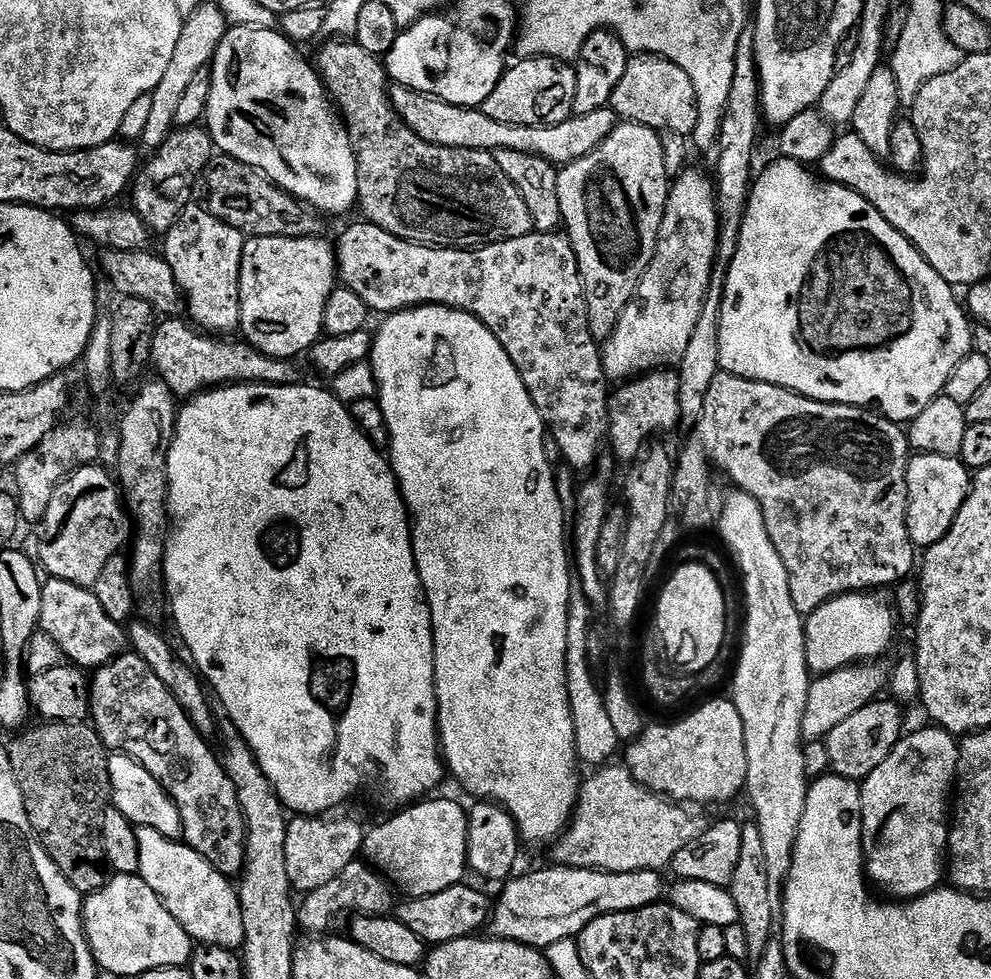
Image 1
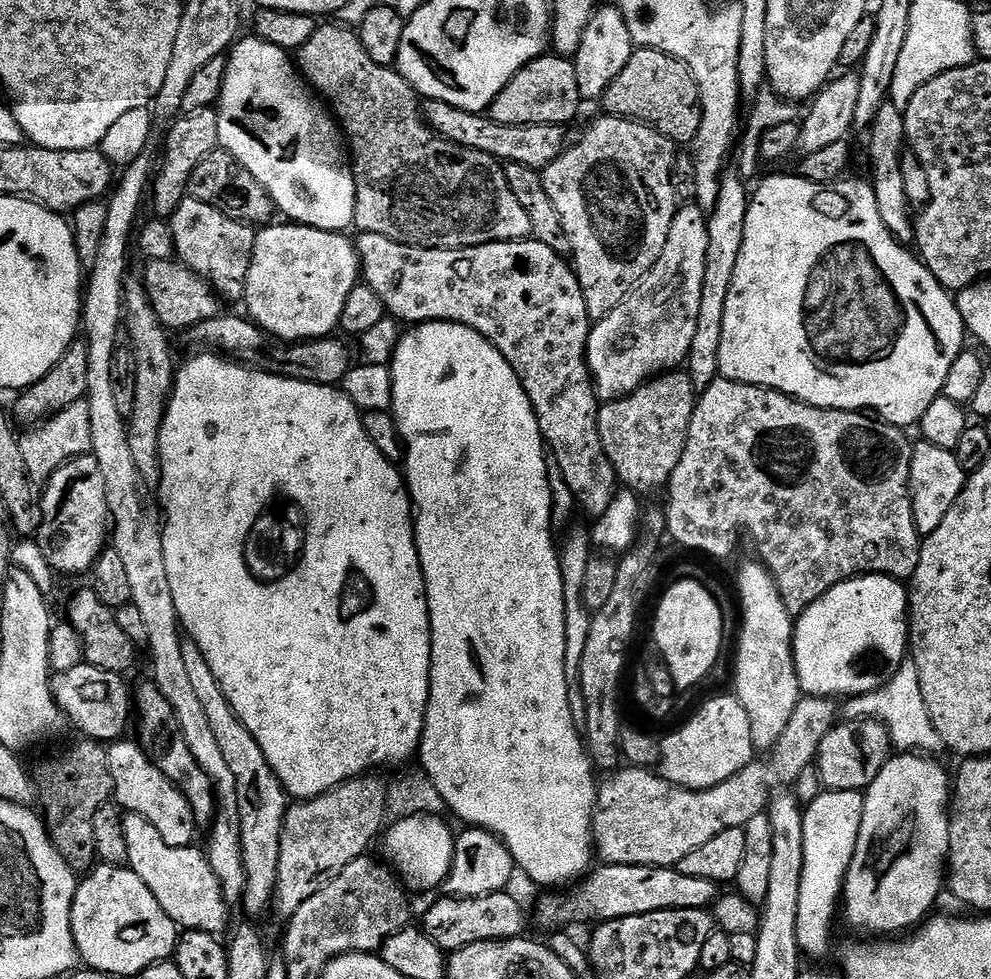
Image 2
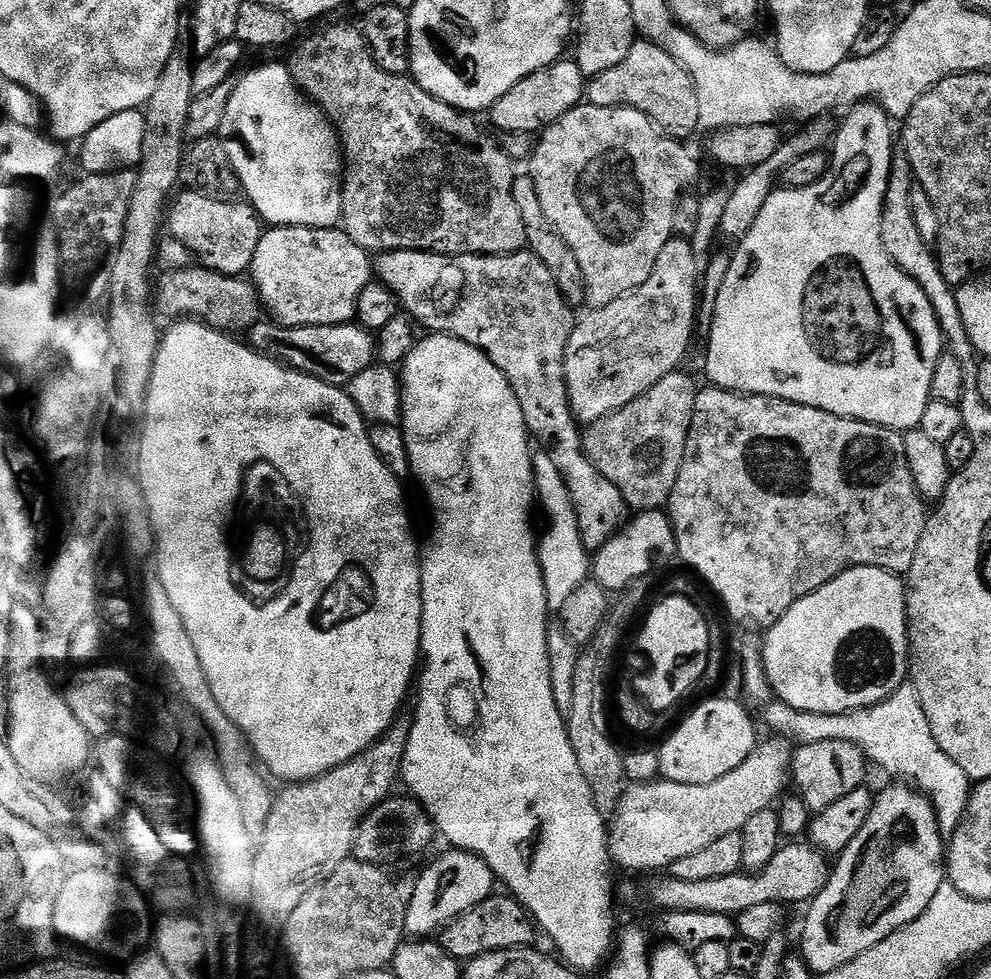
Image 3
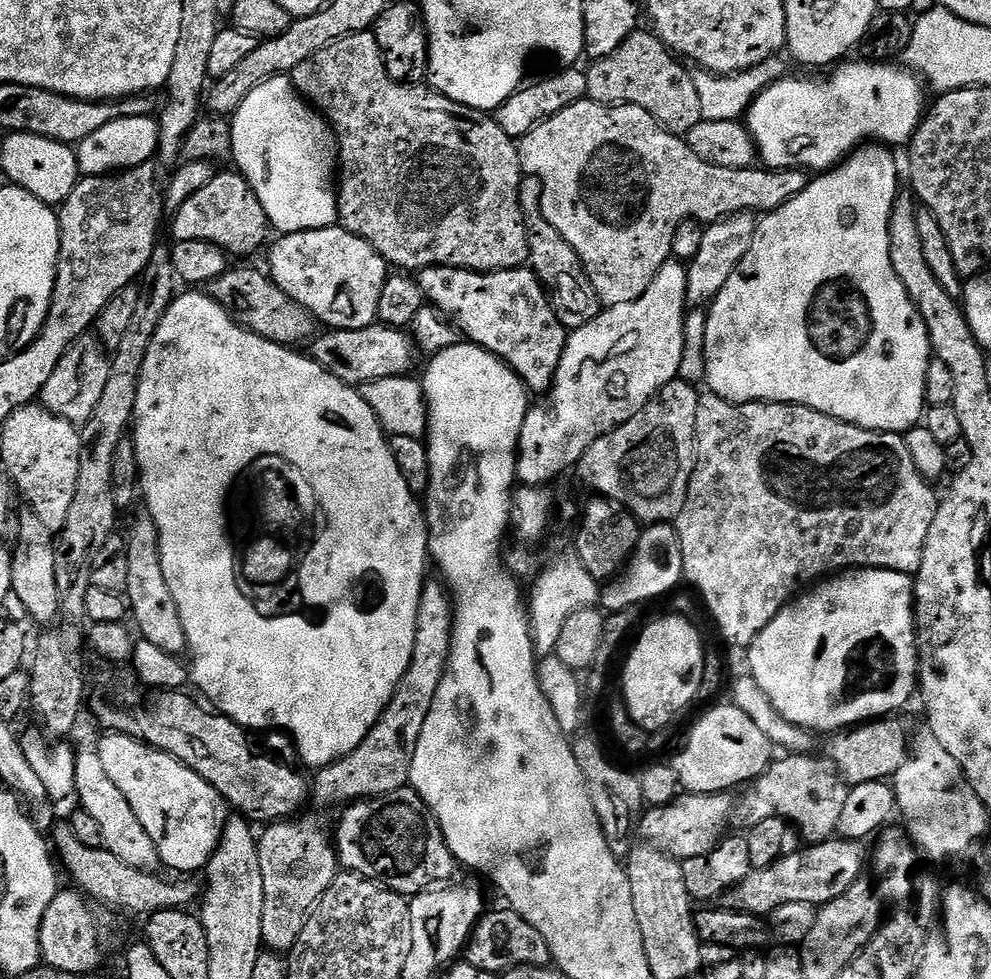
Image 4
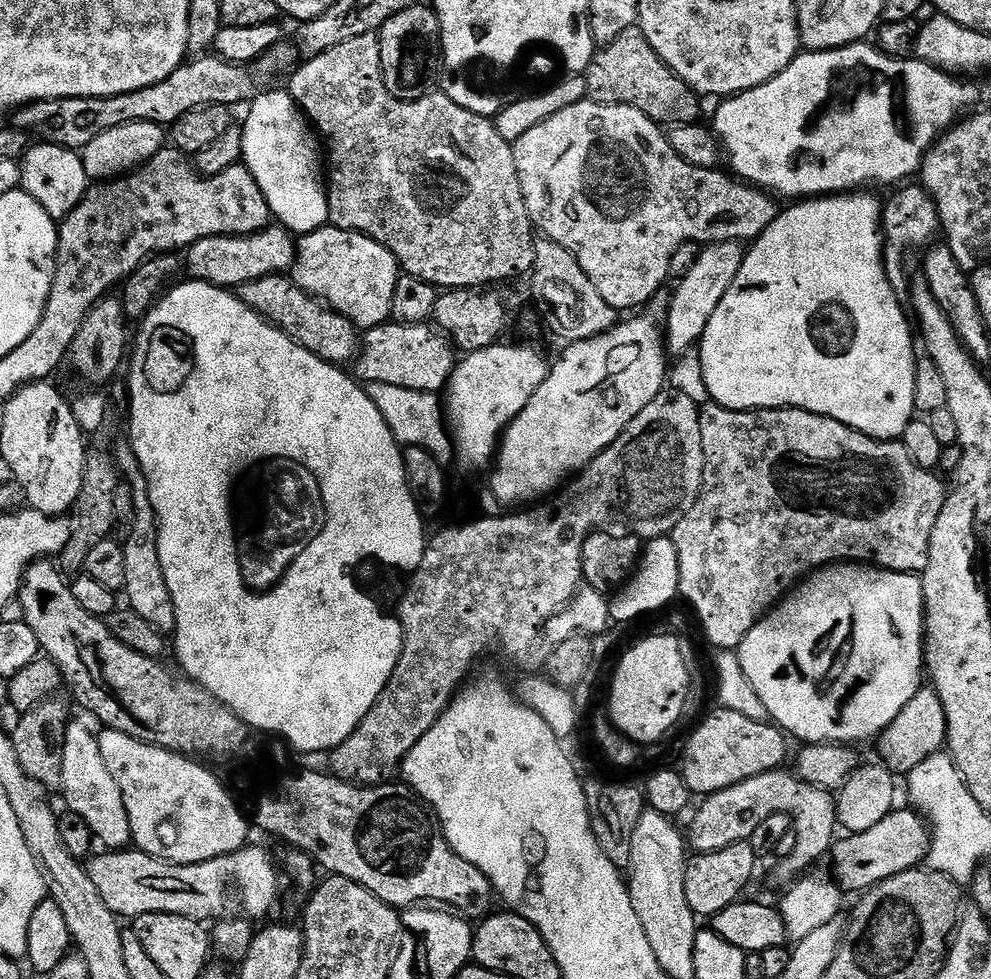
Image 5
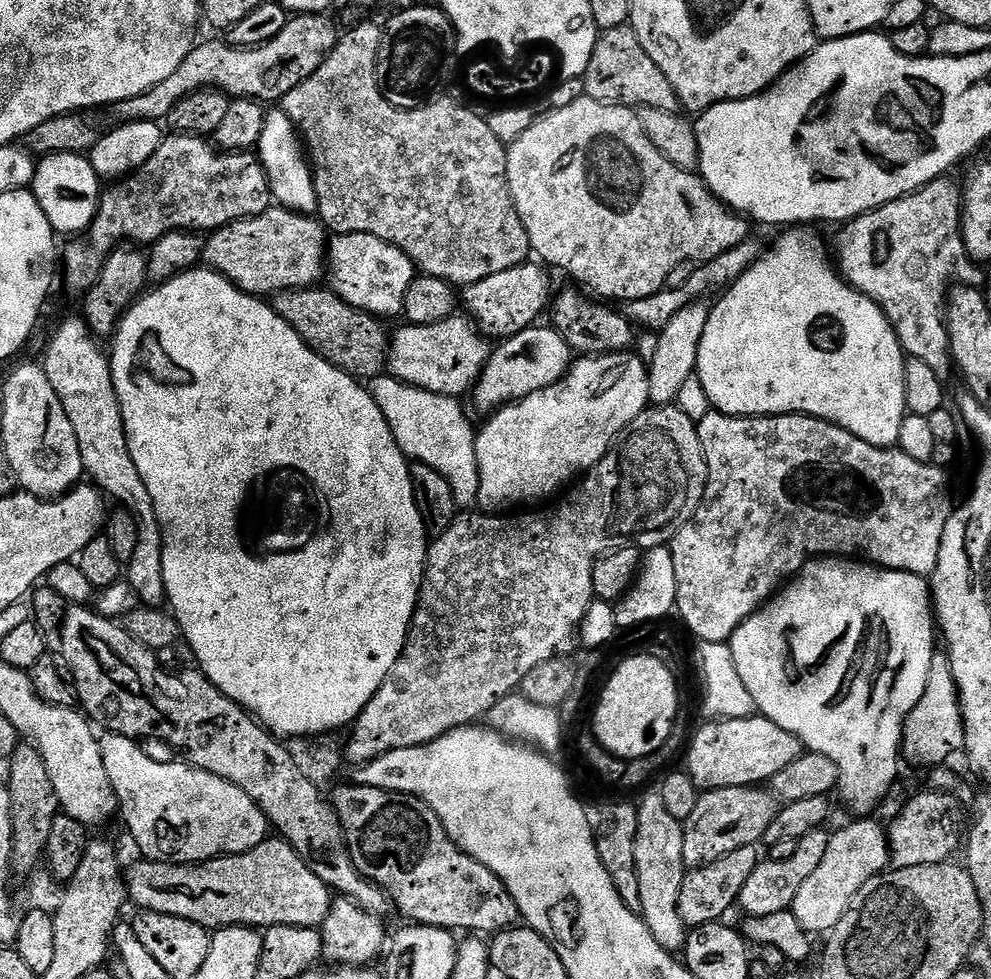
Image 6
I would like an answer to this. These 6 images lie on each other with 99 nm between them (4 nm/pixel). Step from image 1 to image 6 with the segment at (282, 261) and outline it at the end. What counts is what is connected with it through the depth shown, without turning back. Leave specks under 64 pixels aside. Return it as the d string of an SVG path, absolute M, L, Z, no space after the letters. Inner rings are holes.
M374 234L333 235L326 248L326 280L331 291L350 306L377 318L403 313L406 292L417 275L416 265L405 252L382 238L374 238Z

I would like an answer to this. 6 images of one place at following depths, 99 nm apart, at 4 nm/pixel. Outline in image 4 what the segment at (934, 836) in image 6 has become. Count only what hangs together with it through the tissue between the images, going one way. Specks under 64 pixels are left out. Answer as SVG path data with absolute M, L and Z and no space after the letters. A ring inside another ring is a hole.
M833 838L824 840L821 844L808 844L797 852L785 851L783 856L778 857L770 866L765 868L753 868L738 886L734 886L722 897L723 907L735 912L749 912L752 916L761 918L771 917L772 912L778 910L780 906L787 903L802 902L815 906L829 904L834 898L846 894L850 886L865 871L866 861L869 859L869 849L864 849L865 845L858 840L845 840L843 838Z

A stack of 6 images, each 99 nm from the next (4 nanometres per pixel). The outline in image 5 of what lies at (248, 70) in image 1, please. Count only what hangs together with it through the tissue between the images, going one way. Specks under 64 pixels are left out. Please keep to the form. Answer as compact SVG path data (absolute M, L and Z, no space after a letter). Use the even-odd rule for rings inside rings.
M287 90L261 92L251 101L248 110L248 121L242 124L242 163L254 174L273 217L293 234L325 227L328 224L328 190L322 175L321 157L320 160L316 157L317 141L304 113Z

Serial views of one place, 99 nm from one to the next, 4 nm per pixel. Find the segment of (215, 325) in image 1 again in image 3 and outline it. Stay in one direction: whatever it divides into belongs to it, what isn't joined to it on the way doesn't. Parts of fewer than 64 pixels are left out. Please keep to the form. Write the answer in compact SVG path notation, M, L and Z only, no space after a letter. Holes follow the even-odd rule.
M208 190L191 191L181 191L175 197L166 220L167 231L178 238L178 242L186 242L193 257L203 267L227 276L244 276L251 269L254 250L258 250L258 242L266 231L259 214L243 199L219 200L216 197L219 195Z

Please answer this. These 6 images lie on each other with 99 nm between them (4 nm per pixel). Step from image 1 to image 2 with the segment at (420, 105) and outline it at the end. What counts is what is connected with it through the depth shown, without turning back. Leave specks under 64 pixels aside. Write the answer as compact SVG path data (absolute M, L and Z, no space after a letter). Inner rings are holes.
M429 100L423 105L422 115L444 139L470 150L482 150L482 154L490 154L504 164L543 170L564 153L569 143L563 124L499 124L492 120L491 115L467 112L458 106L450 106L450 102Z

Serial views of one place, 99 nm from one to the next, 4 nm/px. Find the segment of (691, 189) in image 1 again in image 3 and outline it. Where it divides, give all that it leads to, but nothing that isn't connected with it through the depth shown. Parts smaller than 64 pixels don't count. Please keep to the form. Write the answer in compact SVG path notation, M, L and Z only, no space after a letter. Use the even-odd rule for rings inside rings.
M673 238L668 241L667 246L662 250L662 254L658 254L658 262L654 262L654 270L650 274L650 278L646 278L646 282L642 282L642 286L638 286L630 294L618 298L618 302L610 302L610 306L602 306L601 308L589 311L587 313L589 316L577 323L576 328L572 332L570 346L568 347L567 382L572 412L581 425L587 426L593 424L610 414L614 414L618 410L622 410L624 406L630 406L630 402L634 402L636 398L642 394L646 394L646 390L650 390L650 386L654 386L654 382L666 378L666 374L677 371L683 365L680 363L683 362L684 355L687 354L688 347L692 344L692 331L695 333L698 328L698 289L701 287L701 284L702 264L694 254L691 243L687 239Z

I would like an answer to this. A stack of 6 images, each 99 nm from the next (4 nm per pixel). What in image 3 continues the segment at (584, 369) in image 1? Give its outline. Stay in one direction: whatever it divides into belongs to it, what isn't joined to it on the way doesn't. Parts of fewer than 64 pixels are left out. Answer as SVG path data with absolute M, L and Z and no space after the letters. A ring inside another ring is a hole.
M398 250L397 252L382 252L375 257L374 272L378 277L379 283L391 290L398 298L401 309L407 315L416 321L421 329L427 330L432 334L441 336L453 336L462 342L466 342L470 346L474 346L478 350L482 350L494 362L494 366L498 366L498 370L502 370L502 374L510 382L510 386L514 390L514 394L518 398L518 402L522 406L522 414L528 423L528 431L533 441L540 440L539 447L543 451L548 452L550 458L554 460L558 471L565 479L566 489L570 492L570 499L574 506L574 513L578 518L578 529L581 530L582 542L585 544L585 550L591 554L595 554L602 546L606 546L606 542L610 542L610 538L614 538L616 533L624 527L630 516L628 503L622 498L622 490L618 490L618 486L614 486L614 482L610 482L610 478L606 478L594 466L594 462L590 462L590 458L584 452L584 432L582 425L572 412L572 403L570 402L570 394L568 393L567 382L567 354L570 346L570 338L572 332L576 328L577 317L572 317L574 312L573 305L566 302L566 298L562 296L562 290L558 288L558 282L554 282L554 274L550 274L550 270L546 270L546 262L542 262L542 258L538 258L531 250L523 252L515 252L509 256L443 256L437 252L419 252L418 250Z

